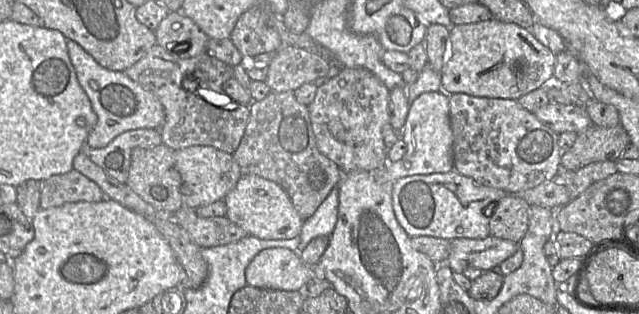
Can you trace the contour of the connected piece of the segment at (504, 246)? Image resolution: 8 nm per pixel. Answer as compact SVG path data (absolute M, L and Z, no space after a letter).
M490 235L485 239L457 238L450 241L450 254L444 264L459 274L468 268L498 271L498 266L518 249L519 243Z

